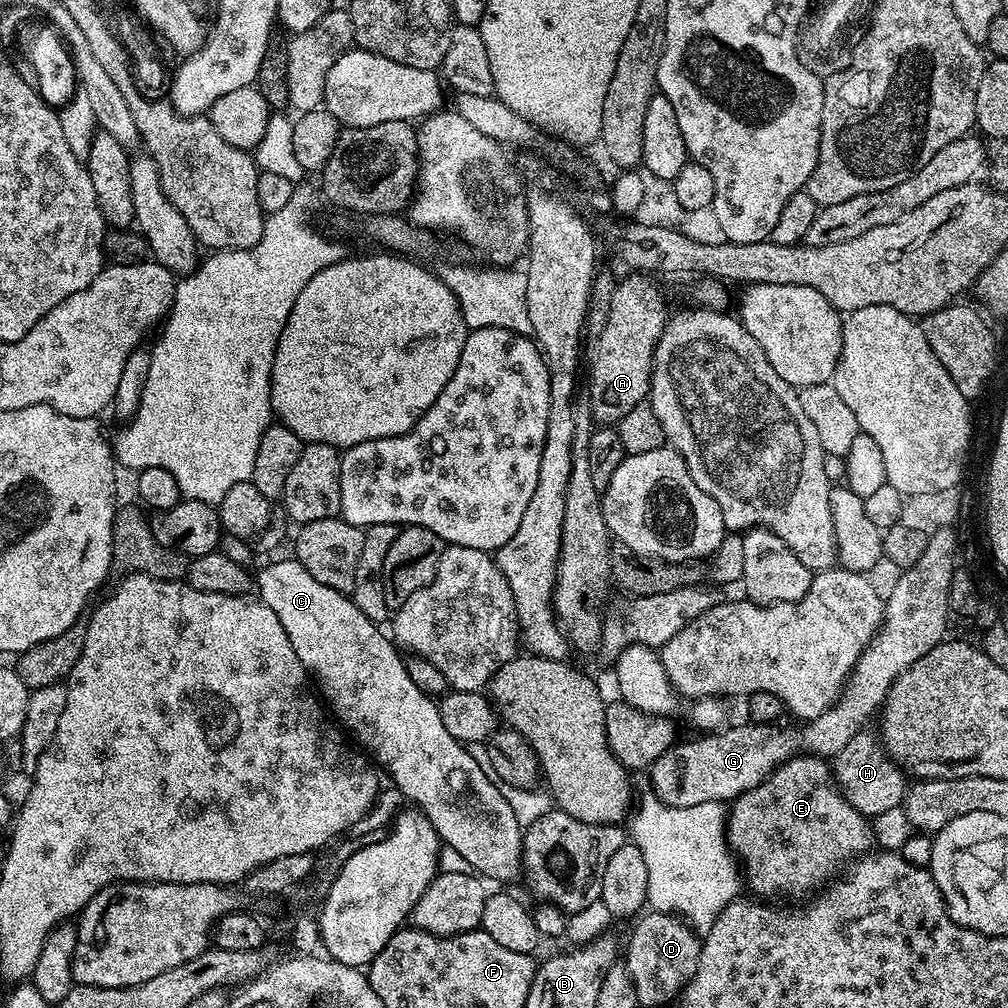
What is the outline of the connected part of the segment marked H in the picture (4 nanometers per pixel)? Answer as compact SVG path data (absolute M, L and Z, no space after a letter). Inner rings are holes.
M865 730L854 734L846 746L831 761L832 779L841 792L863 816L874 818L886 810L894 810L904 803L904 793L908 791L909 781L906 773L887 752L875 731Z

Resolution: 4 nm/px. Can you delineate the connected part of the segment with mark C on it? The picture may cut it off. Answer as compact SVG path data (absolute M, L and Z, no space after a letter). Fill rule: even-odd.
M295 558L276 560L273 564L266 565L261 570L260 577L257 580L255 577L254 584L255 587L256 584L260 587L259 599L270 606L274 614L278 614L278 622L282 622L282 630L286 630L286 638L290 638L294 654L298 654L302 666L311 673L315 683L316 680L320 683L325 696L323 699L332 703L337 716L335 719L356 735L355 743L381 769L384 767L388 771L397 790L406 799L416 803L413 805L424 813L430 826L434 826L434 830L440 835L441 841L462 854L466 862L470 862L473 873L489 881L519 877L522 872L520 855L524 845L522 828L507 804L501 785L492 776L484 774L481 767L470 758L467 747L458 743L447 732L446 726L442 726L439 703L418 690L414 682L410 682L410 674L406 674L397 645L387 635L384 637L380 633L381 625L366 618L366 614L358 610L351 595L330 586L322 586L318 578L310 578L310 570L306 570L306 566L302 566Z

